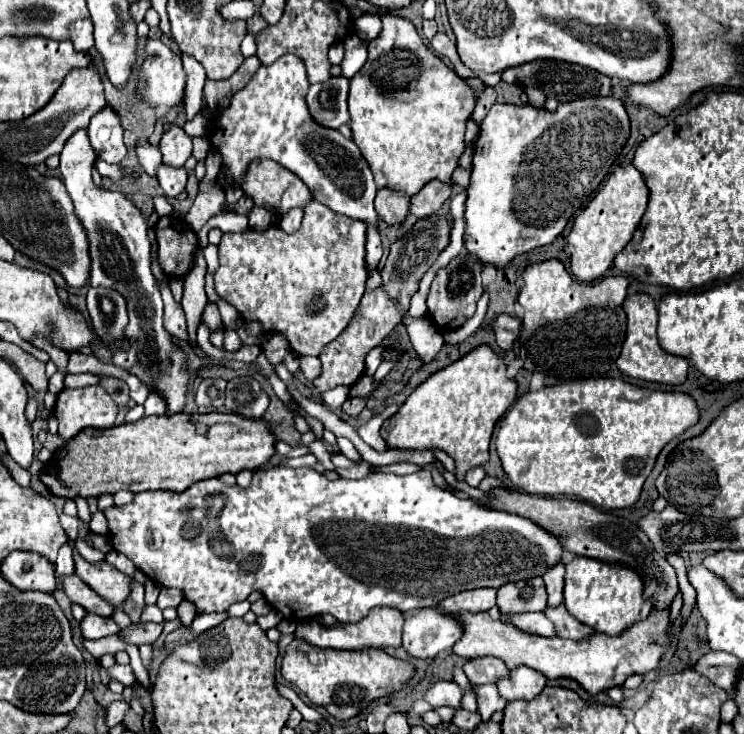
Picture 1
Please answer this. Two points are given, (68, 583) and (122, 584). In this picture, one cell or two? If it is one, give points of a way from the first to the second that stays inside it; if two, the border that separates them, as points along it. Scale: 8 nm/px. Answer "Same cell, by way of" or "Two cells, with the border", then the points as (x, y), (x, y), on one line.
Two cells, with the border (75, 573), (93, 591), (96, 591), (97, 595), (108, 600), (115, 608)

